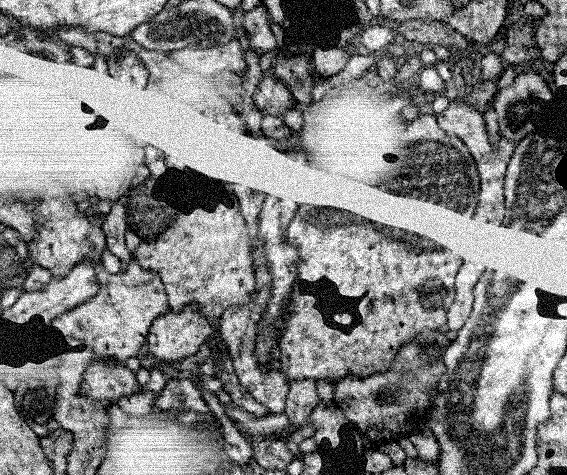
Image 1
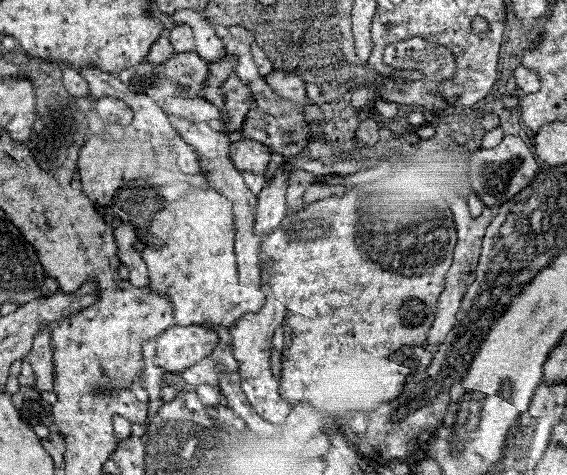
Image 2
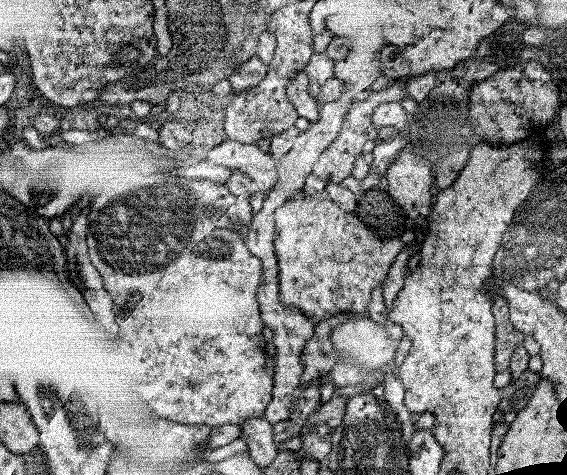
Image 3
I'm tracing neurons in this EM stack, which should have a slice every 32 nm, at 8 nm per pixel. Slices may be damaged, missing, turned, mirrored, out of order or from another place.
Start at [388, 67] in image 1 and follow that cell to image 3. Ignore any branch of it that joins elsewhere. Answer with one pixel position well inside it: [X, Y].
[172, 135]

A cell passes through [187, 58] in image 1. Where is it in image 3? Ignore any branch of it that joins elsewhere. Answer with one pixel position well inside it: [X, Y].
[331, 90]

